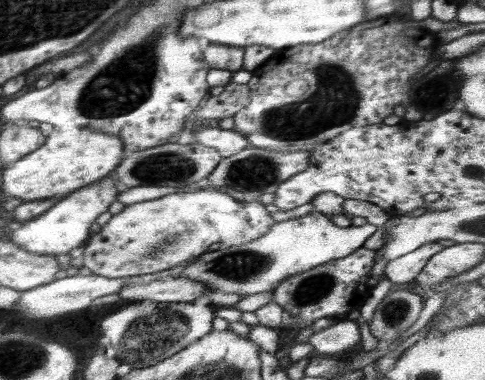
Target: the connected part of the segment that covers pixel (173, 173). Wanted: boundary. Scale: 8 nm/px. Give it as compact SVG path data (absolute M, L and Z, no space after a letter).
M173 141L162 147L152 147L135 152L122 159L115 168L115 172L118 176L117 182L121 183L124 188L144 186L147 183L181 188L190 182L204 180L216 168L221 159L222 157L216 149L200 145L200 143L182 146Z

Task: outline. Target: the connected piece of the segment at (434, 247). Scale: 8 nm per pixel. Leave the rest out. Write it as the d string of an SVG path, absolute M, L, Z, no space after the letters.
M426 243L420 248L391 260L385 268L385 274L393 283L410 282L416 279L421 268L428 262L428 259L437 252L440 252L446 243Z

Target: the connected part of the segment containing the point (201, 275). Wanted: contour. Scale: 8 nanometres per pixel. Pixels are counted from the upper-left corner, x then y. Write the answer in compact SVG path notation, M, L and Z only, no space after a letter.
M311 212L296 219L275 222L264 236L246 244L223 246L216 251L204 252L187 261L187 266L176 276L204 284L212 292L220 290L245 296L259 292L273 292L291 276L352 254L362 247L376 230L378 227L369 222L362 226L351 224L348 227L340 227L328 216Z

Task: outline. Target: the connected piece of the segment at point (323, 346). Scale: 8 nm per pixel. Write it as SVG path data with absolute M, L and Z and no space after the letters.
M338 319L337 323L308 335L310 343L318 353L341 354L360 350L361 334L356 320Z

